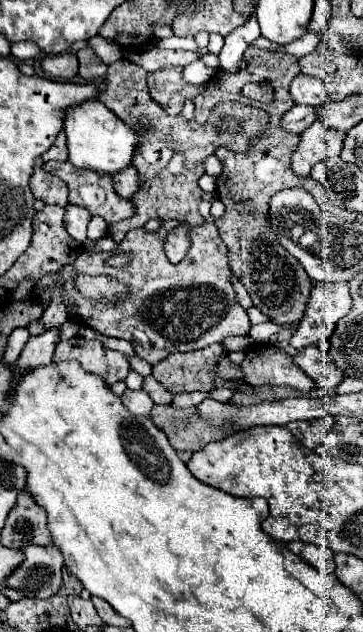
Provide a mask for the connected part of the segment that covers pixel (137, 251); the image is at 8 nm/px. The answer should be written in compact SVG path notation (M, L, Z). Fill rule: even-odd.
M162 221L158 231L144 231L142 227L130 229L124 241L118 245L114 253L126 253L132 257L128 267L110 267L108 259L114 253L88 253L84 251L76 263L50 273L34 287L34 301L46 309L50 305L50 287L56 281L64 281L64 305L76 307L76 315L80 315L82 323L92 327L98 333L112 333L114 337L126 339L132 343L138 357L156 365L164 357L174 351L196 351L204 349L212 343L220 343L224 337L230 335L246 335L250 321L246 309L236 301L236 293L230 283L230 267L226 259L226 245L222 243L218 229L214 223L204 223L190 231L192 247L180 263L170 263L162 249L162 235L168 235L176 221ZM88 273L88 275L110 275L118 281L130 285L130 295L124 303L98 303L80 297L74 289L74 275Z

